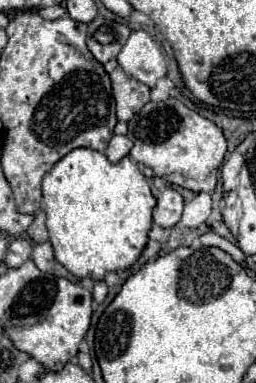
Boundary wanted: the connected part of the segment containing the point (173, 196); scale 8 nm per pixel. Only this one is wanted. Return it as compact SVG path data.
M167 187L157 197L157 205L153 209L153 221L157 225L169 229L169 227L179 223L181 211L183 211L183 197L181 197L181 193L175 191L173 187Z

